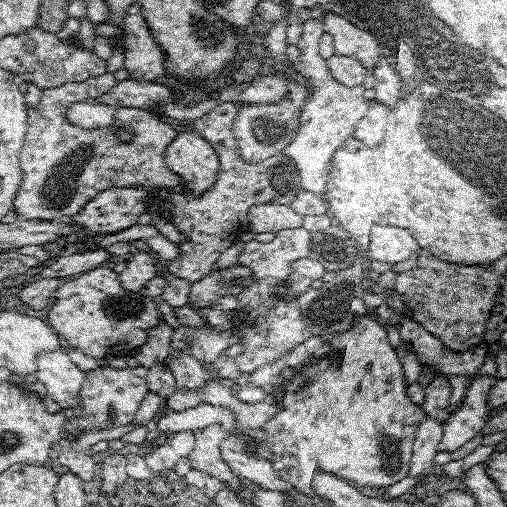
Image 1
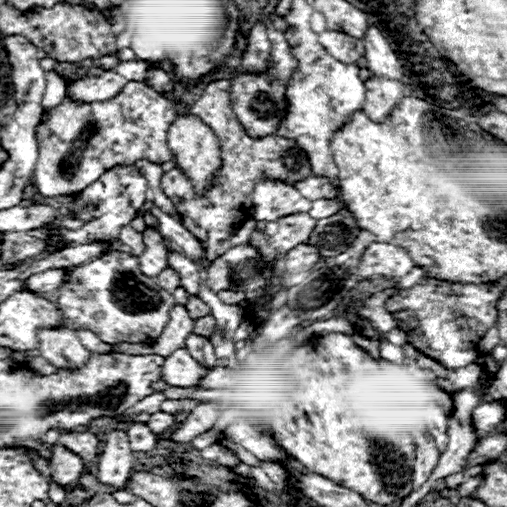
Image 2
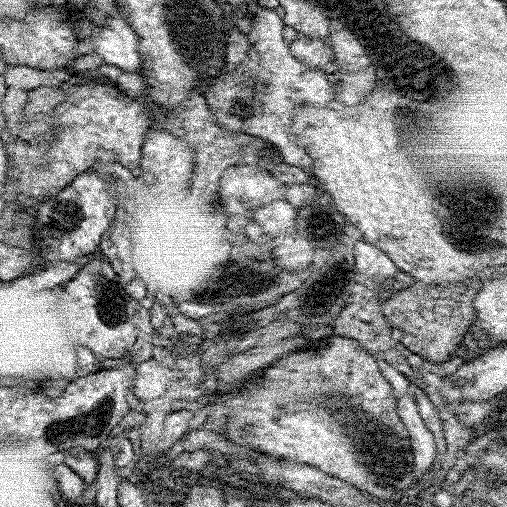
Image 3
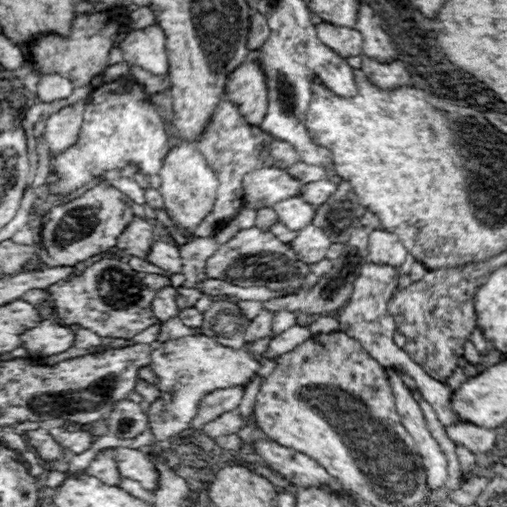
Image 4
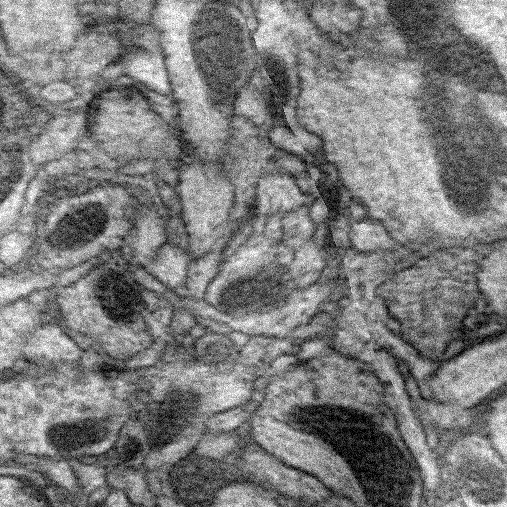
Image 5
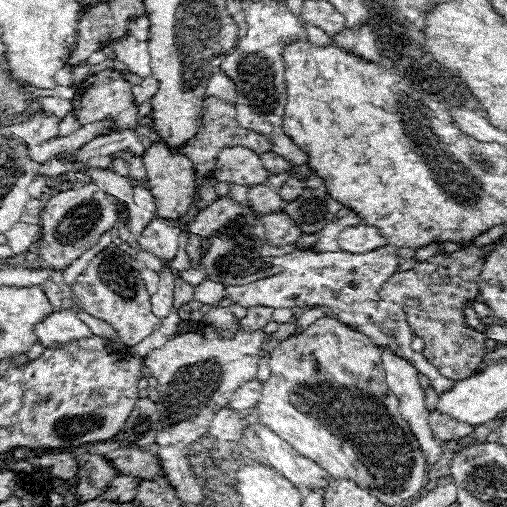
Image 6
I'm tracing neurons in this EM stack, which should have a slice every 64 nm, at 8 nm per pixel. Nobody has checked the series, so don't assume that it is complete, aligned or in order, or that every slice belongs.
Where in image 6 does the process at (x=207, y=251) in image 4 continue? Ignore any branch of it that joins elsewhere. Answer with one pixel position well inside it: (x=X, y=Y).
(x=195, y=248)

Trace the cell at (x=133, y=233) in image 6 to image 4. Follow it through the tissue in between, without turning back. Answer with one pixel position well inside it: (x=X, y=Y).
(x=136, y=242)

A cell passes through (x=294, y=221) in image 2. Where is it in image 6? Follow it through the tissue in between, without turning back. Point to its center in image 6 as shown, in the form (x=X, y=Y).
(x=264, y=199)

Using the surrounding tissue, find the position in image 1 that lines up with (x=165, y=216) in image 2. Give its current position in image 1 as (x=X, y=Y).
(x=158, y=234)

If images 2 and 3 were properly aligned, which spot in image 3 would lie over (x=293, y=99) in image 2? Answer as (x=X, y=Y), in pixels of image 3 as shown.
(x=267, y=103)

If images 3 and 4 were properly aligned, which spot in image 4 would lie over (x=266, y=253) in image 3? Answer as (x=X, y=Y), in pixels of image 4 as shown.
(x=289, y=249)

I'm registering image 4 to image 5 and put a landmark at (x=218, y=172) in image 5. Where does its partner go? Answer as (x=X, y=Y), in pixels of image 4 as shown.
(x=200, y=169)

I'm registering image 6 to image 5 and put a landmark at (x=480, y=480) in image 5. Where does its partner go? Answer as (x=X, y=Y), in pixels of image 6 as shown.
(x=495, y=489)

